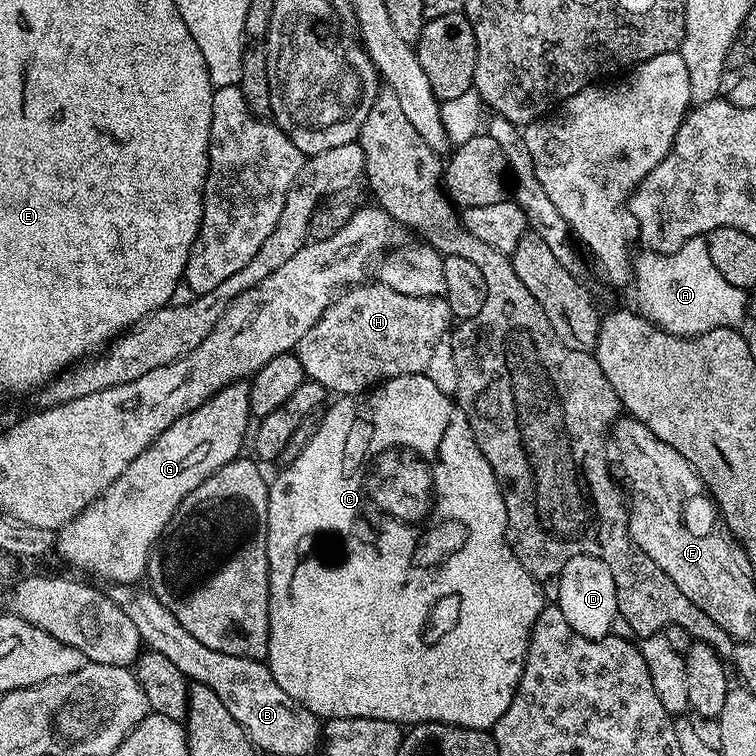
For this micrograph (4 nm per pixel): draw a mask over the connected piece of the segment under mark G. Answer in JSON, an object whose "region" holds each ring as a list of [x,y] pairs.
{"region":[[[237,382],[227,384],[222,390],[218,390],[202,406],[182,414],[174,426],[162,430],[158,438],[122,474],[117,480],[107,488],[103,494],[95,500],[92,505],[79,512],[76,517],[58,532],[58,552],[68,564],[73,564],[76,568],[81,568],[84,572],[97,572],[102,579],[108,580],[112,584],[131,584],[145,579],[148,571],[148,559],[152,553],[152,548],[156,545],[156,539],[166,530],[170,518],[182,506],[182,502],[210,474],[217,472],[226,462],[237,459],[241,455],[240,447],[244,444],[244,435],[249,435],[250,424],[248,420],[252,416],[250,410],[250,390],[248,384]]]}

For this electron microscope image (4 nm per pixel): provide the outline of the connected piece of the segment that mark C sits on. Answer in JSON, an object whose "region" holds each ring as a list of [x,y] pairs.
{"region":[[[425,374],[419,376],[399,376],[393,380],[386,380],[384,383],[376,385],[375,388],[370,388],[366,392],[354,396],[340,396],[333,400],[336,401],[332,405],[329,403],[323,409],[320,416],[318,434],[314,434],[314,438],[310,438],[310,443],[307,444],[306,450],[302,450],[302,454],[298,454],[298,458],[294,458],[294,462],[283,465],[279,469],[281,472],[277,474],[276,481],[273,479],[268,485],[266,554],[270,562],[270,598],[268,599],[270,626],[268,627],[268,655],[266,663],[270,674],[274,678],[274,682],[278,682],[278,686],[282,686],[282,690],[286,690],[286,694],[290,694],[290,698],[294,698],[302,706],[306,706],[306,710],[310,710],[324,722],[337,720],[338,718],[382,718],[401,726],[453,724],[463,728],[490,730],[498,722],[498,718],[502,718],[502,714],[506,714],[506,706],[510,706],[510,702],[514,698],[516,687],[524,673],[524,659],[528,653],[528,643],[532,637],[532,627],[540,611],[546,607],[546,597],[541,581],[535,580],[526,570],[526,566],[522,566],[522,562],[518,562],[514,550],[508,545],[506,502],[502,498],[502,490],[498,486],[494,470],[490,466],[490,462],[486,462],[482,450],[478,450],[478,442],[470,430],[470,422],[466,418],[464,411],[460,408],[460,405],[456,403],[451,395],[438,390],[438,387],[434,386],[430,382],[430,378],[425,376]]]}

